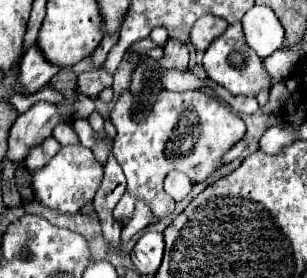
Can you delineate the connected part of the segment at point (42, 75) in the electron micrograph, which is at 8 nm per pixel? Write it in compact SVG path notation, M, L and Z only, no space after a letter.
M34 43L28 53L22 57L20 61L20 83L24 85L24 89L30 93L42 89L56 73L60 71L58 65L52 65L40 51L40 47Z

